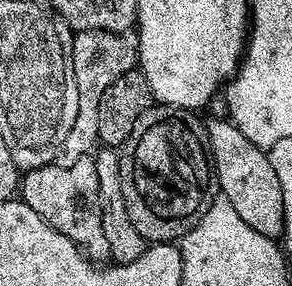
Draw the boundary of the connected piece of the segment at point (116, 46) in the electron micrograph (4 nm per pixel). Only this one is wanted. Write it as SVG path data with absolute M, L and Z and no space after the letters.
M135 30L125 31L78 31L72 37L72 60L76 66L78 85L78 117L74 129L66 137L58 156L59 166L74 165L83 155L89 154L98 143L98 105L102 93L118 81L138 63L140 41Z

